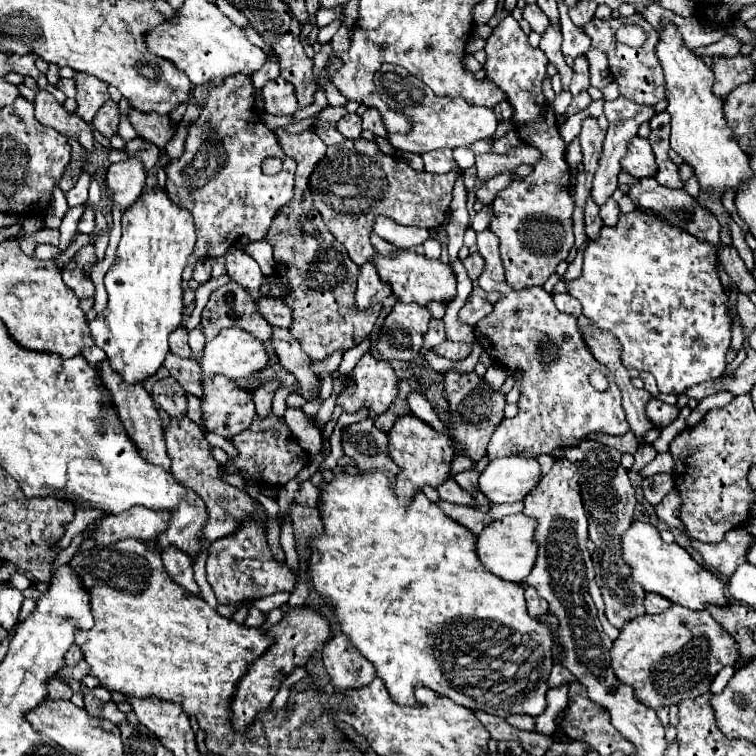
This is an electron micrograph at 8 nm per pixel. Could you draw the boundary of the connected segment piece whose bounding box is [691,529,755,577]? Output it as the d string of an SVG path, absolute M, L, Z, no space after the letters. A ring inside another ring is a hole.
M735 529L723 537L723 543L717 545L691 543L691 545L707 565L717 569L723 577L731 577L735 573L735 567L747 561L747 551L755 545L755 537L749 531Z

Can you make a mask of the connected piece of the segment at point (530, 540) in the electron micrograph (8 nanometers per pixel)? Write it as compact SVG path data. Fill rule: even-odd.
M523 513L503 517L487 525L483 533L477 537L477 555L481 563L487 567L487 571L495 573L503 581L521 583L531 573L537 559L539 543L535 539L535 529L537 529L537 521L531 517L525 517Z

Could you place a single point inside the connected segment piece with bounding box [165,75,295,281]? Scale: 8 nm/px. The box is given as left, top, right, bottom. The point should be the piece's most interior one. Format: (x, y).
(218, 179)

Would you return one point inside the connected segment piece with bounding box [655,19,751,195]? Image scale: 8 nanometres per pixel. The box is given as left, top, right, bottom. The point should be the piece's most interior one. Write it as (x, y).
(696, 112)

